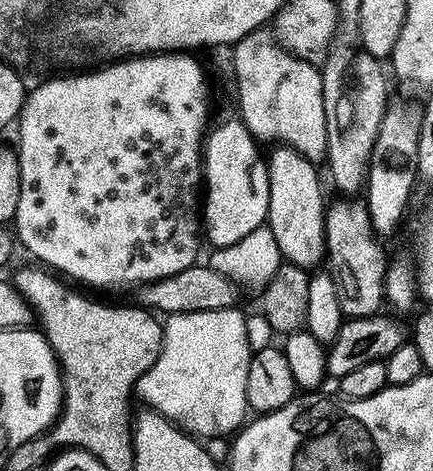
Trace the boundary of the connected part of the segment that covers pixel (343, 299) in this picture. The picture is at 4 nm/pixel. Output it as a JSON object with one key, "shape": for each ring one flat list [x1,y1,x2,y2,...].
{"shape":[[356,198,340,199,326,209,326,268,336,284,337,300,343,317,363,318,379,313,380,304,383,305,388,257,371,228,370,213,365,203]]}

